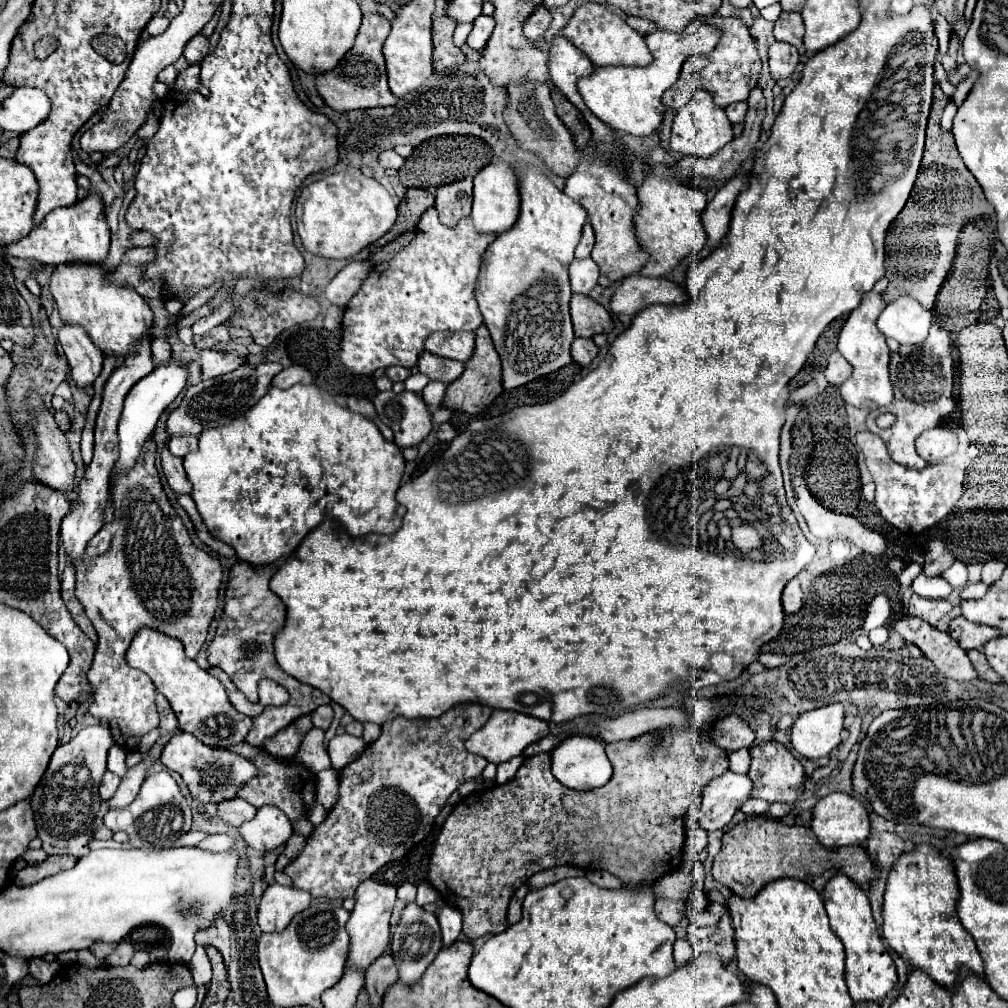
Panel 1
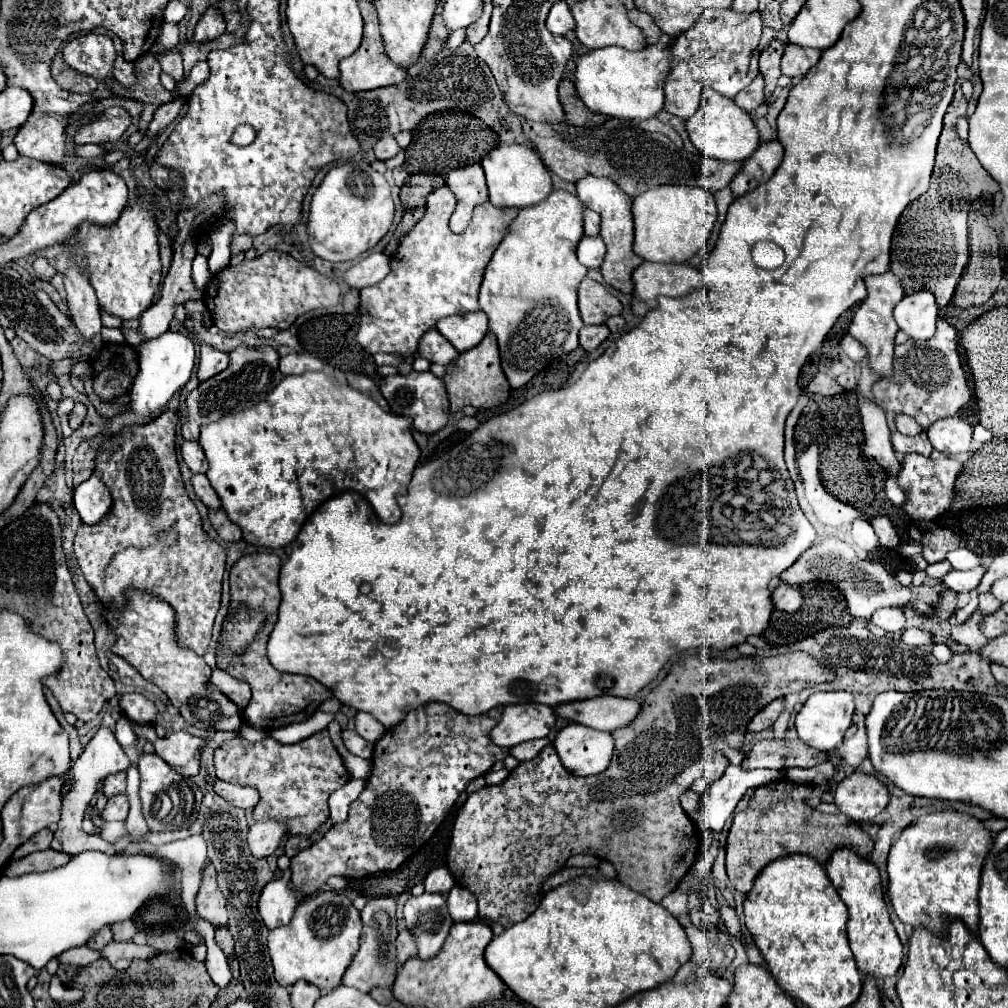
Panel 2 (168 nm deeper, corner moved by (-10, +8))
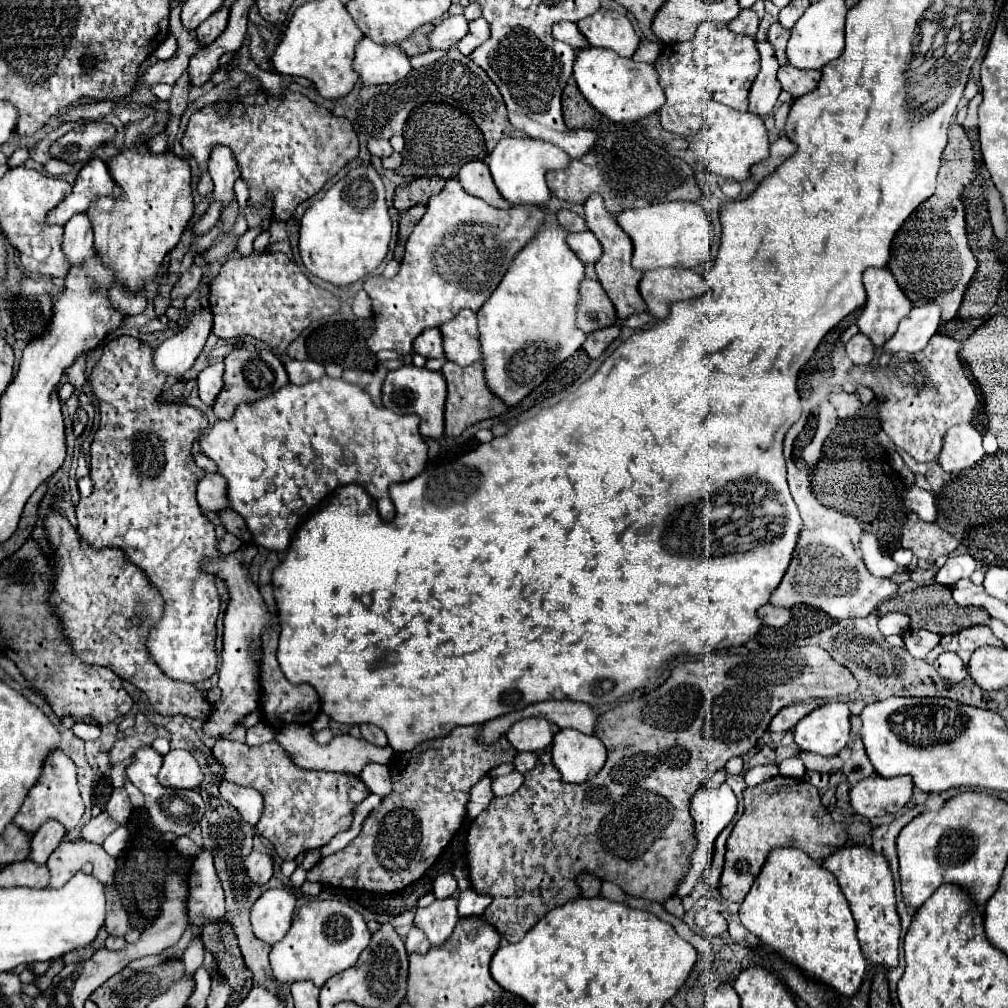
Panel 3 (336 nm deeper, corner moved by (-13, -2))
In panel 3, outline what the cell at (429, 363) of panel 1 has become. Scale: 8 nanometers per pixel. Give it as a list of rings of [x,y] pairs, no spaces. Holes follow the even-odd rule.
[[[439,328],[423,330],[417,340],[413,342],[413,352],[425,356],[425,358],[443,358],[443,342]]]

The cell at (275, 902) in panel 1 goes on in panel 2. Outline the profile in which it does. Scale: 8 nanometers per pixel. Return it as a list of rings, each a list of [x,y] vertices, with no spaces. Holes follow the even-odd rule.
[[[282,874],[280,878],[268,882],[262,888],[262,894],[258,900],[258,912],[264,924],[272,930],[272,928],[290,924],[298,904],[300,900],[296,892],[290,888],[290,876]]]

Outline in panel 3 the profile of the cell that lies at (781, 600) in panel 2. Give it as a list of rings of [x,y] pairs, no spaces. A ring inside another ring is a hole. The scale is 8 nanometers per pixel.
[[[771,604],[761,606],[757,614],[759,614],[759,618],[763,620],[765,626],[773,626],[773,628],[785,626],[785,624],[789,622],[789,618],[791,618],[791,614],[789,614],[787,608],[775,608],[775,606],[771,606]]]

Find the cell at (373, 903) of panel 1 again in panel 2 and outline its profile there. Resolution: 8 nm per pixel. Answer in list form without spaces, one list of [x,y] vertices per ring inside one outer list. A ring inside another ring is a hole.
[[[378,896],[368,898],[362,914],[362,936],[360,936],[360,950],[354,956],[352,964],[348,966],[346,974],[342,976],[344,986],[358,988],[362,992],[370,992],[374,986],[392,986],[396,978],[396,946],[394,940],[398,936],[396,928],[396,898],[394,896]]]

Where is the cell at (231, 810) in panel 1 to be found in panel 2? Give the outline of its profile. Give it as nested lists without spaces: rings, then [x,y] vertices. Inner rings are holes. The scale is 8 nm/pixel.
[[[216,780],[214,782],[214,792],[224,798],[228,804],[236,806],[236,808],[254,808],[260,800],[258,796],[258,790],[250,788],[250,786],[236,786],[236,784],[230,784],[230,782],[224,782],[224,780]]]

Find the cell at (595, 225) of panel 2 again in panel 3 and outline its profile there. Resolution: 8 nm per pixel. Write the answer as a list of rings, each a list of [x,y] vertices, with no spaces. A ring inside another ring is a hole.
[[[559,210],[555,216],[557,216],[557,222],[559,222],[567,232],[583,232],[583,230],[587,230],[585,220],[583,220],[581,216],[577,216],[575,212],[571,212],[571,210]]]

